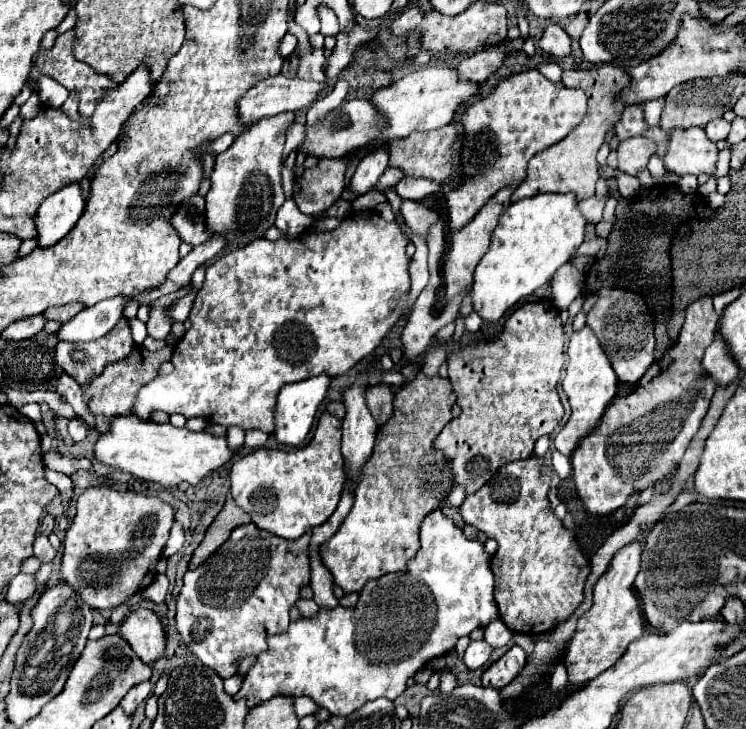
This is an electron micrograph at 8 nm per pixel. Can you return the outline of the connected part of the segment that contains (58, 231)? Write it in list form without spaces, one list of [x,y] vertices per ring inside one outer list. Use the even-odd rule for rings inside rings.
[[[78,182],[48,196],[36,214],[38,244],[52,246],[64,238],[82,216],[84,206],[86,200]]]

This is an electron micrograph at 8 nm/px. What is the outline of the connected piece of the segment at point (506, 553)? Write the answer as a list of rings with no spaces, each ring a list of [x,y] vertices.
[[[530,456],[526,460],[504,464],[474,496],[468,496],[458,508],[466,524],[476,526],[488,538],[494,538],[498,550],[491,560],[495,576],[494,598],[500,610],[500,618],[512,632],[520,634],[544,634],[572,616],[578,604],[584,600],[584,582],[590,572],[590,562],[580,550],[580,542],[572,530],[554,514],[548,488],[552,480],[552,470],[538,458]]]

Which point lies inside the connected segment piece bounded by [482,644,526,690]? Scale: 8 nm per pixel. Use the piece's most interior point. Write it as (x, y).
(502, 671)

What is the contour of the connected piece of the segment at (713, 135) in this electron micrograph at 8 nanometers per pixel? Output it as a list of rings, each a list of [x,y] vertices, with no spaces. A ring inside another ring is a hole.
[[[712,120],[706,124],[706,134],[712,142],[726,140],[728,132],[730,132],[730,122],[726,122],[726,120]]]

